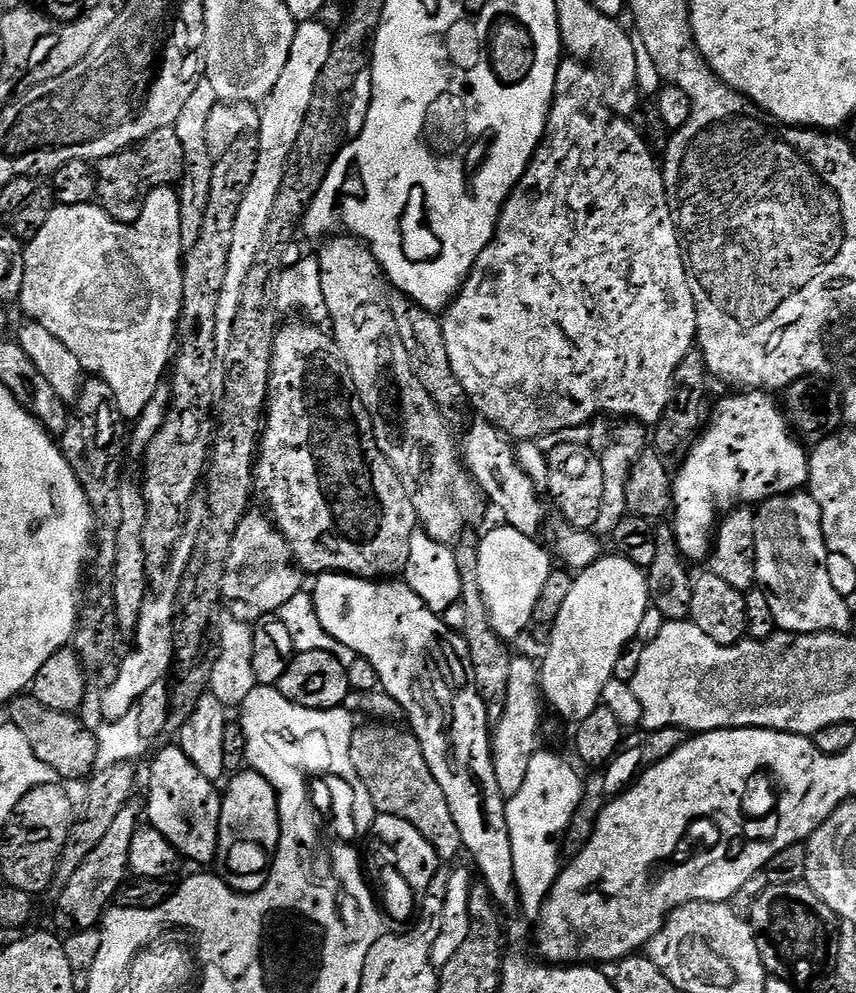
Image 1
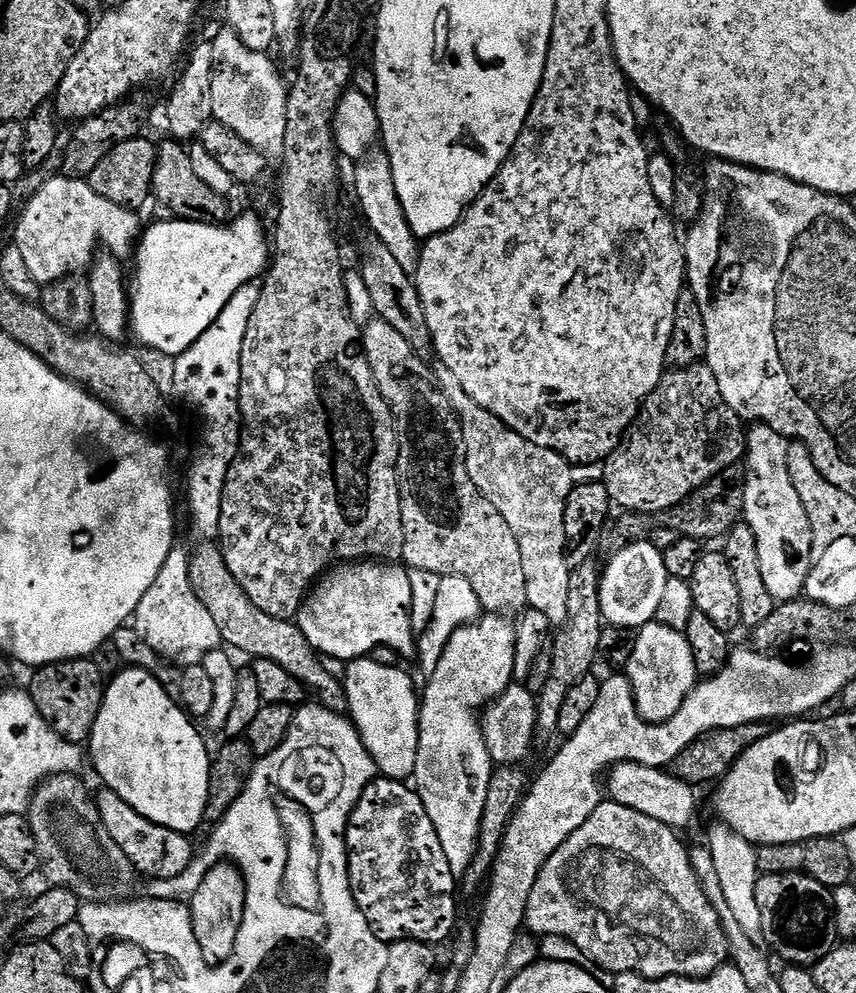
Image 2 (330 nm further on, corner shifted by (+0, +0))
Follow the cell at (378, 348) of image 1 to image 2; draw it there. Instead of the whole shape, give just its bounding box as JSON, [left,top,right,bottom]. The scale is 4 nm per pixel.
[362,318,528,614]

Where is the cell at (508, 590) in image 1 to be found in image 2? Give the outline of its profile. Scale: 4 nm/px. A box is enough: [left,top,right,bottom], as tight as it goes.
[414,614,516,878]

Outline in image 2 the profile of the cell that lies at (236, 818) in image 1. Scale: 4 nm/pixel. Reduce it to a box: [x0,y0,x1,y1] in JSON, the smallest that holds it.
[190,862,246,965]

